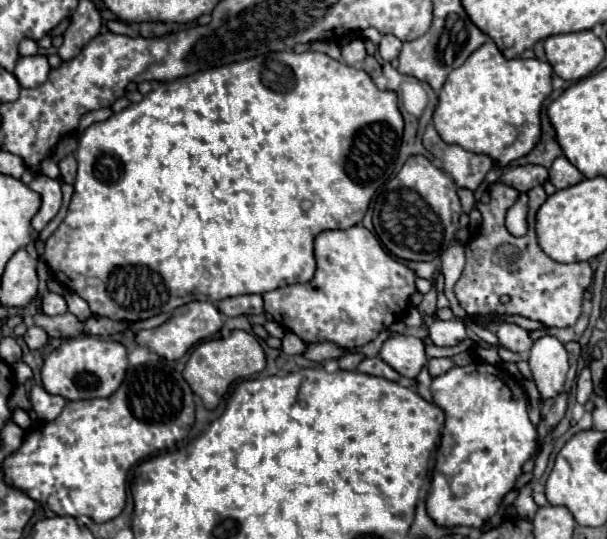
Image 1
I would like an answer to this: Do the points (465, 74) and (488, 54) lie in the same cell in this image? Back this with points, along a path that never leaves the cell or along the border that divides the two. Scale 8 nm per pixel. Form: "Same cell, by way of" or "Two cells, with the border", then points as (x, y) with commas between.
Same cell, by way of (469, 69)

